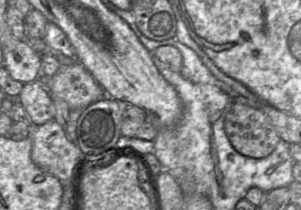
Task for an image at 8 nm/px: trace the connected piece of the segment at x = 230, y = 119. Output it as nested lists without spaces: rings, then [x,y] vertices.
[[[243,97],[232,100],[228,106],[225,132],[237,152],[255,159],[271,154],[281,139],[259,106],[251,106]]]

